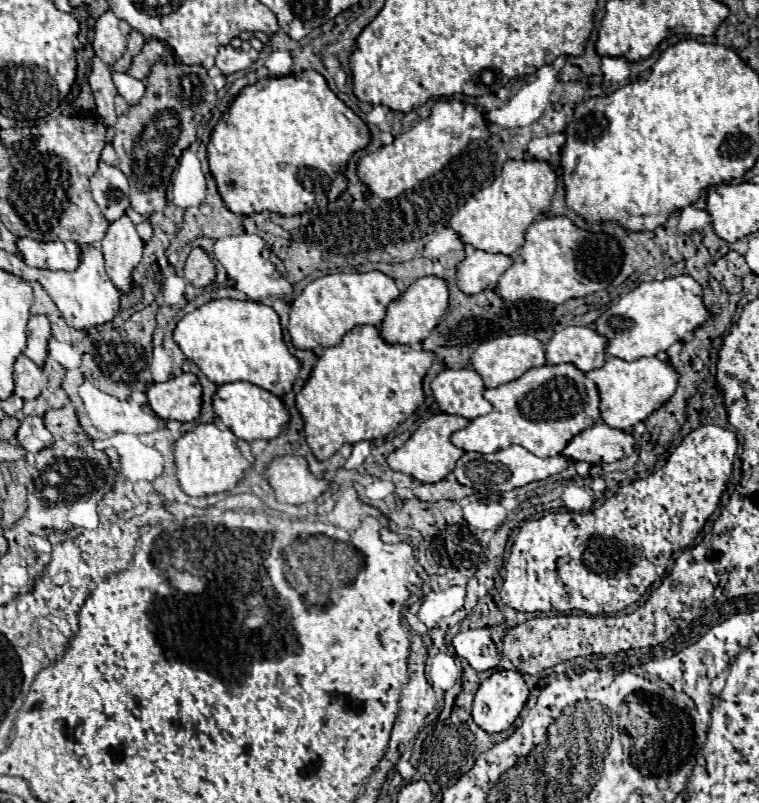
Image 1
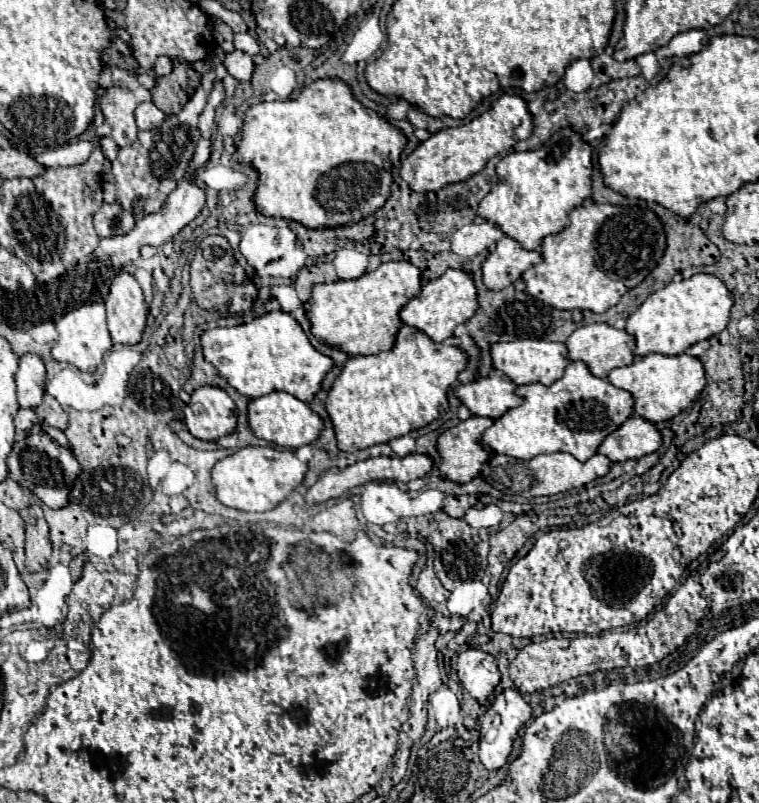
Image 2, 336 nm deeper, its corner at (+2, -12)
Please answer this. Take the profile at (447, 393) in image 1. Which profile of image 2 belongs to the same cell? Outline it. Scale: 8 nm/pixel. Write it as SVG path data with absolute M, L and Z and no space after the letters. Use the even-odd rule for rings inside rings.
M490 374L470 384L456 386L454 394L474 416L496 420L522 402L514 390L516 384L510 382L510 378L504 374Z

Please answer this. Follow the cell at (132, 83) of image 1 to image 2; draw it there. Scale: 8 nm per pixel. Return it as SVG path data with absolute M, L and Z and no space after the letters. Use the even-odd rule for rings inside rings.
M142 102L136 108L136 124L138 124L140 130L152 130L152 128L160 126L164 116L166 114L162 110L158 110L152 102Z

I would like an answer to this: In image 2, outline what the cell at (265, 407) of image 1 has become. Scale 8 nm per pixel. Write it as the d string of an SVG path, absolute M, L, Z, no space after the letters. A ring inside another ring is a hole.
M270 392L266 396L250 400L250 404L248 404L248 426L256 438L262 438L262 440L274 442L278 446L296 450L300 446L312 444L318 438L318 434L322 430L322 420L318 418L318 414L314 414L308 408L308 404L300 402L292 394Z

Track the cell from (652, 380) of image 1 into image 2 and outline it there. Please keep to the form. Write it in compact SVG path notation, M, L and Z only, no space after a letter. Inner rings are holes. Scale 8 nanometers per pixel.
M648 354L642 358L634 358L630 366L614 368L608 374L608 382L616 388L622 388L634 396L634 414L640 418L656 424L660 420L670 420L682 410L686 410L692 400L700 394L706 384L704 368L698 358L680 354L680 356L662 356L662 354Z

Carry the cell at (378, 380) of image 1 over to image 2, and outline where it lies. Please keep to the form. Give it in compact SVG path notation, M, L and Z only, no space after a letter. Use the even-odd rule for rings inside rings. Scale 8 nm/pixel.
M402 326L390 350L372 356L350 356L326 396L338 448L356 452L390 442L436 420L446 408L446 392L466 368L466 354L456 346L432 342L420 330Z

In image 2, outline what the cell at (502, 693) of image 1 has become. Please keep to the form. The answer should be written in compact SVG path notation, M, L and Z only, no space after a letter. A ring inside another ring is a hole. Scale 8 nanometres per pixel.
M506 688L494 698L490 708L480 718L480 762L488 770L498 770L506 764L508 754L512 750L512 742L514 742L518 730L530 720L530 716L532 716L532 710L518 690Z

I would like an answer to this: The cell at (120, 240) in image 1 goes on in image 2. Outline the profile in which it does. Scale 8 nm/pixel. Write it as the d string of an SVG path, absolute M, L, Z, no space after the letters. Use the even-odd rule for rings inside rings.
M128 270L116 274L112 278L104 304L112 340L120 344L138 344L140 334L146 326L148 308L136 276Z

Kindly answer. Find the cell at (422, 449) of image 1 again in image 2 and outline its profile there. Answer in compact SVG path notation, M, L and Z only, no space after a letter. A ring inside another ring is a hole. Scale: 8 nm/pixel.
M470 416L468 420L456 424L454 428L446 430L440 434L438 438L438 454L440 454L440 474L442 478L450 480L450 482L456 482L456 484L466 484L470 482L472 478L476 478L482 470L482 466L488 462L490 454L488 450L482 446L480 442L480 436L486 428L490 428L494 424L492 418L480 418L480 416Z

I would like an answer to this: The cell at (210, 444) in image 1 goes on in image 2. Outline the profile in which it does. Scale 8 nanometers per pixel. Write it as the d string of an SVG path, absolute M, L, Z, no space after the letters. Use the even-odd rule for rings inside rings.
M246 446L214 464L212 484L218 502L224 506L246 512L266 512L286 500L286 496L302 482L304 474L306 464L300 462L290 450Z

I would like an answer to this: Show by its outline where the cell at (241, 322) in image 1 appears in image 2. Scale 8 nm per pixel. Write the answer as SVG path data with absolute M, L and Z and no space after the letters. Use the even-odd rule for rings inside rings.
M268 312L248 324L210 328L202 336L202 354L218 374L242 396L258 398L272 390L288 392L302 402L310 402L320 390L320 382L332 368L332 360L320 354L300 328L300 324L286 312Z

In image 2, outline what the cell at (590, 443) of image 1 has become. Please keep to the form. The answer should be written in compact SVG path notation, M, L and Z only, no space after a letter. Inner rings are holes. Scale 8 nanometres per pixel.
M632 414L618 430L604 438L604 442L598 446L598 454L604 454L610 458L610 462L626 462L652 454L660 446L662 438L656 426Z

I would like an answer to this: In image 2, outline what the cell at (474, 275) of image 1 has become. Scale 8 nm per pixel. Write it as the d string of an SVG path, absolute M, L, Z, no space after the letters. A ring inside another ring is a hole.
M504 236L482 262L482 280L488 290L502 290L516 282L524 270L532 268L540 260L542 258L538 252L522 250L518 242Z

